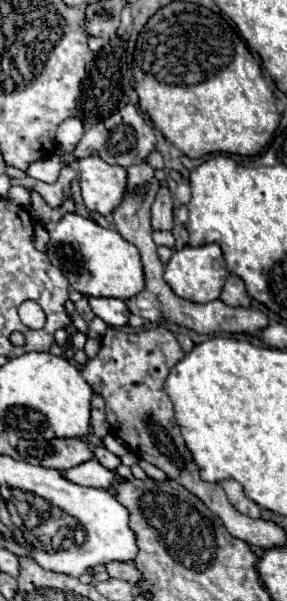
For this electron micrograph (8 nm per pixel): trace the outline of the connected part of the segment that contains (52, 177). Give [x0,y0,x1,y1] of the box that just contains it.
[26,153,64,183]

